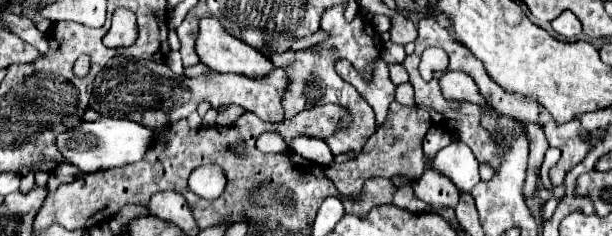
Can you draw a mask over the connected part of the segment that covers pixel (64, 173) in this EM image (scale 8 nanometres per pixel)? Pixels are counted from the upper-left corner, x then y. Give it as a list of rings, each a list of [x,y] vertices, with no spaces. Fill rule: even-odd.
[[[64,163],[59,165],[54,172],[51,172],[47,187],[49,191],[55,191],[61,184],[74,181],[77,178],[79,169],[71,164]]]

